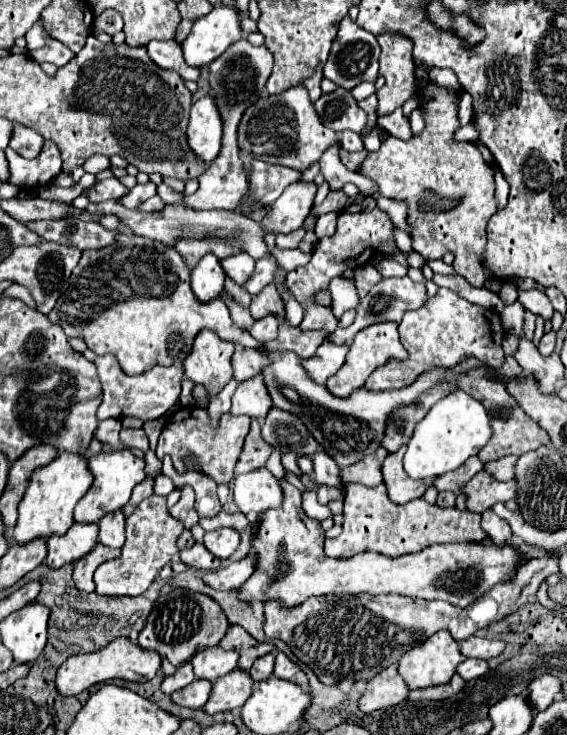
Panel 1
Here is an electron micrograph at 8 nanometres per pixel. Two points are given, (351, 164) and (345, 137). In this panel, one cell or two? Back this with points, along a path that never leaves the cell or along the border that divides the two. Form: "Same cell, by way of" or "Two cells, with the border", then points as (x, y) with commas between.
Two cells, with the border (342, 151), (354, 153), (364, 149)

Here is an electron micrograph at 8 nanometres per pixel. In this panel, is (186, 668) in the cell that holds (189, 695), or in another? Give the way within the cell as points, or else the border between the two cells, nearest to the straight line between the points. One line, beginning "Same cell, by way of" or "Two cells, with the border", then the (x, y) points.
Two cells, with the border (171, 695), (176, 690), (180, 690), (180, 688), (184, 688), (184, 686), (189, 686), (196, 679)

